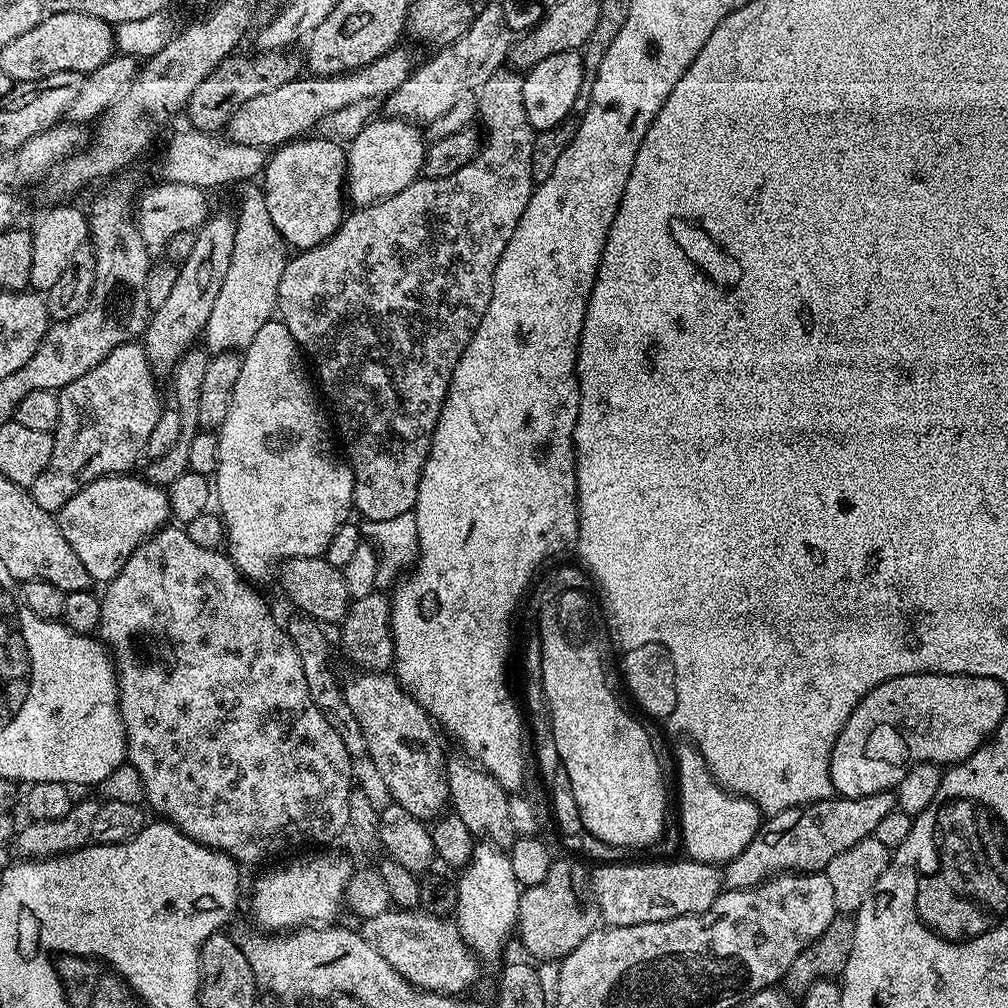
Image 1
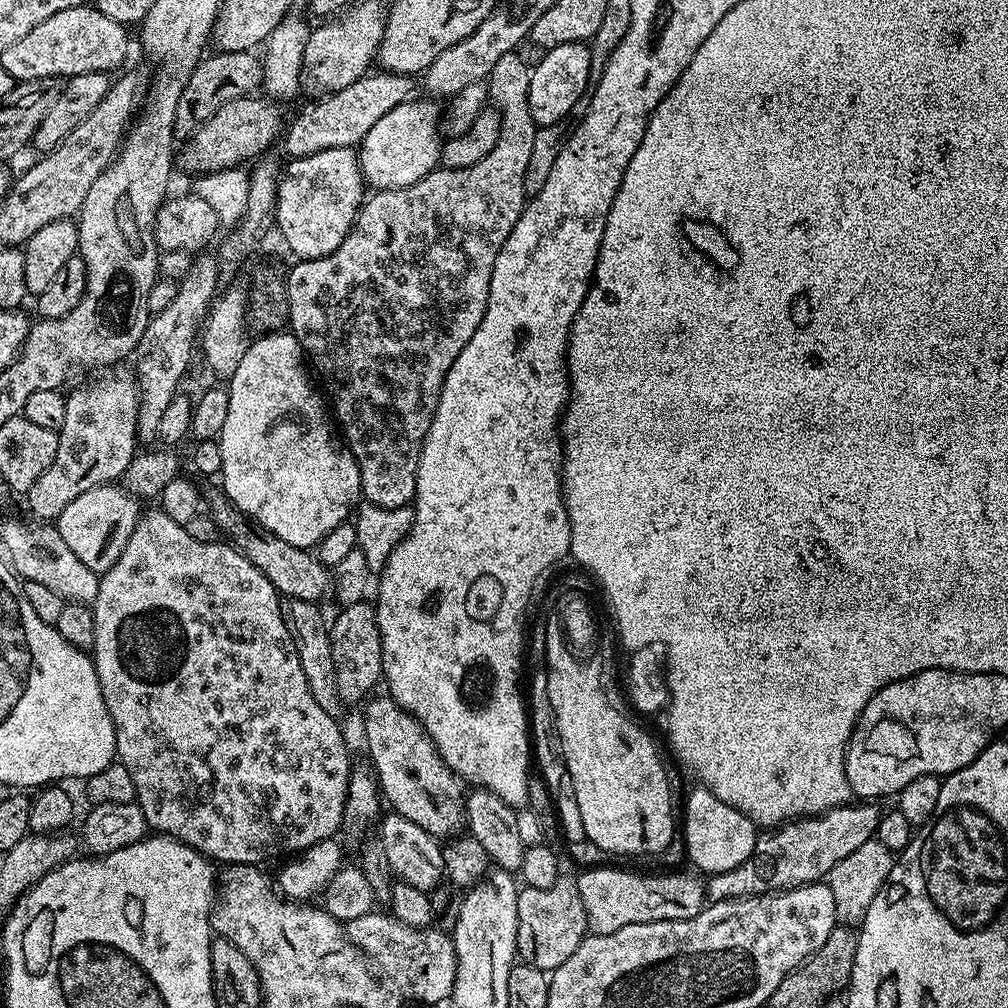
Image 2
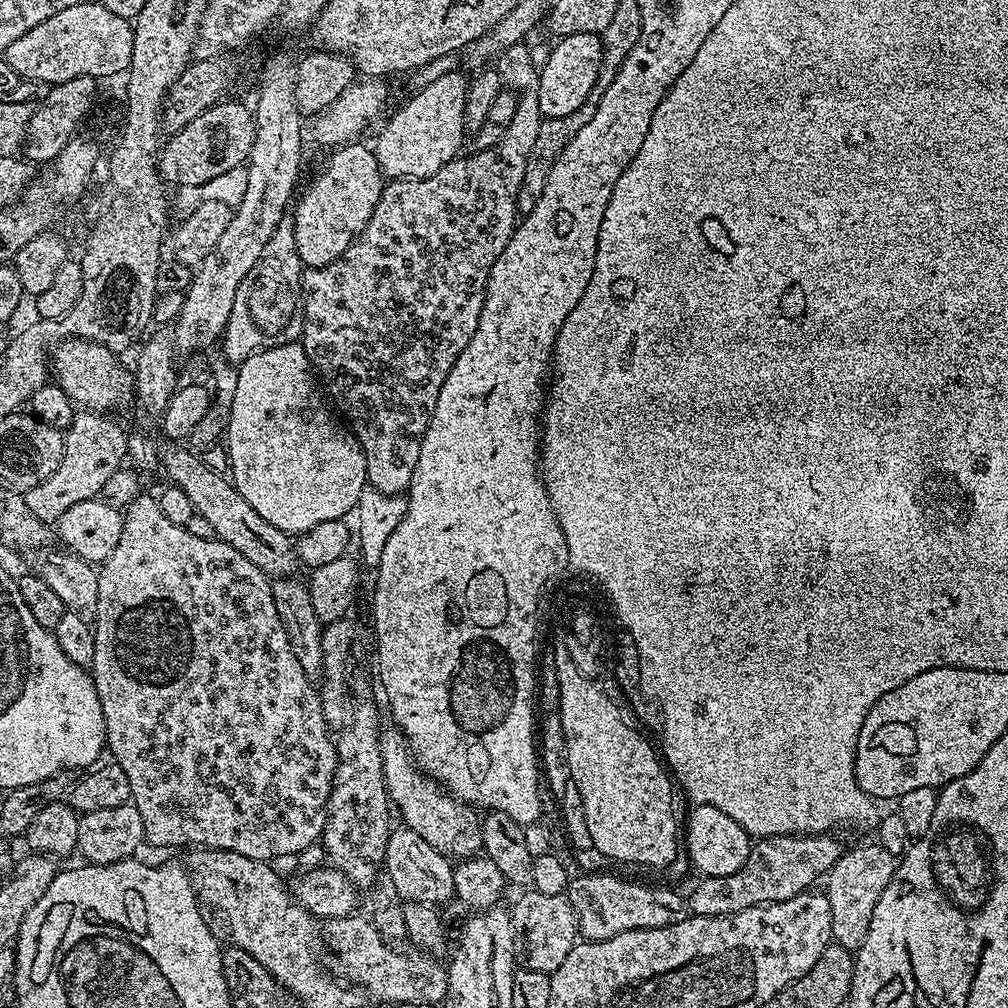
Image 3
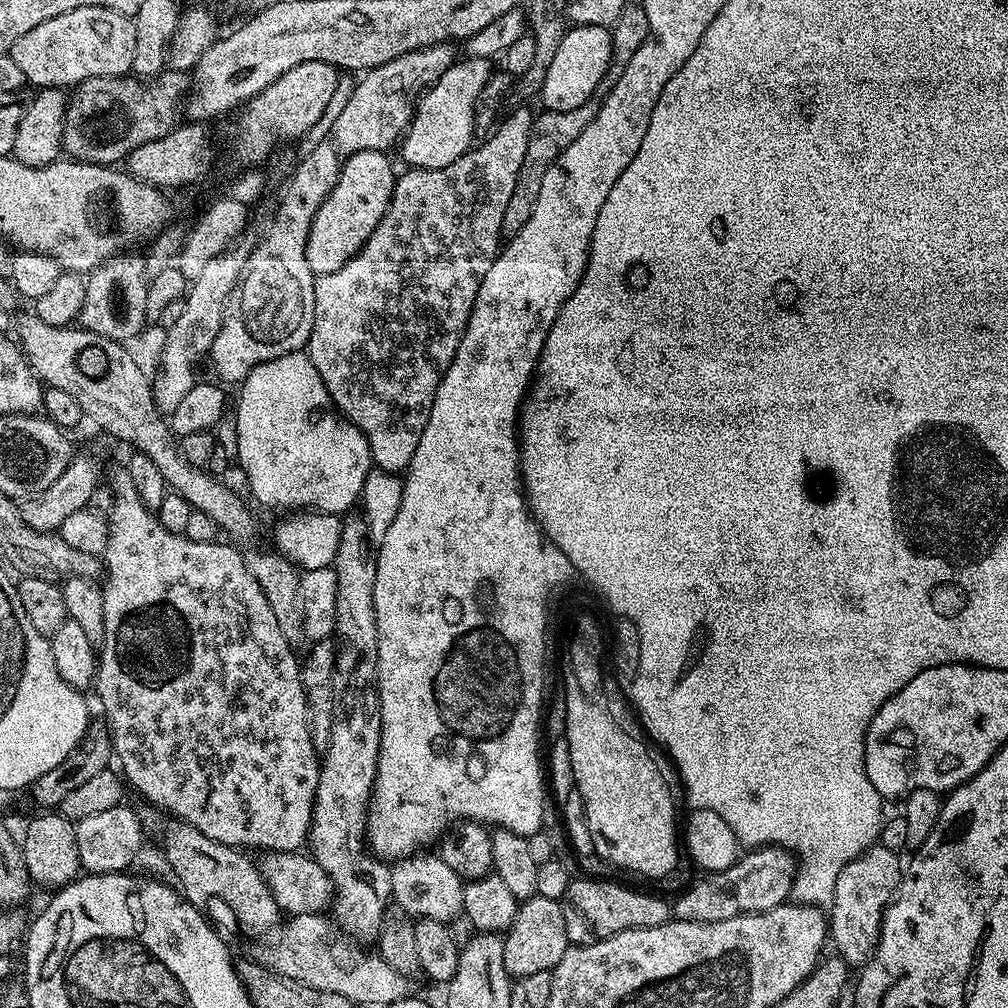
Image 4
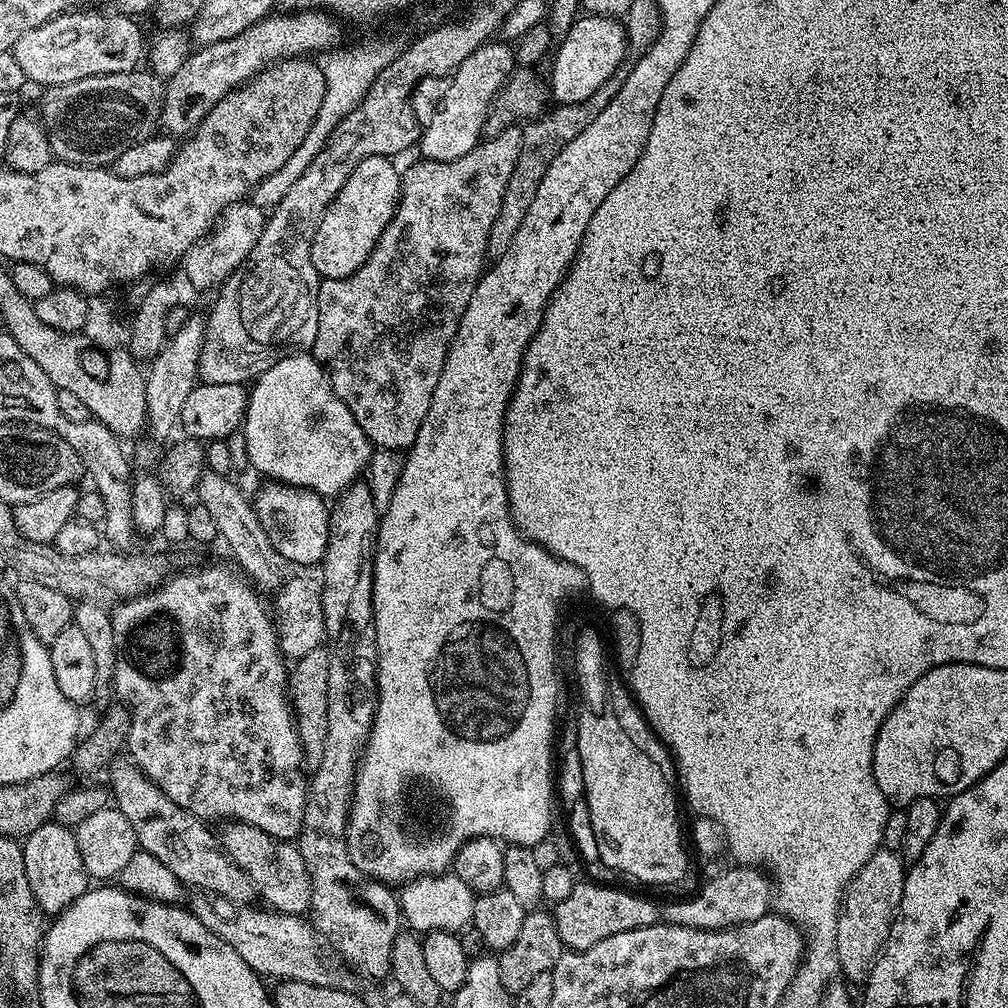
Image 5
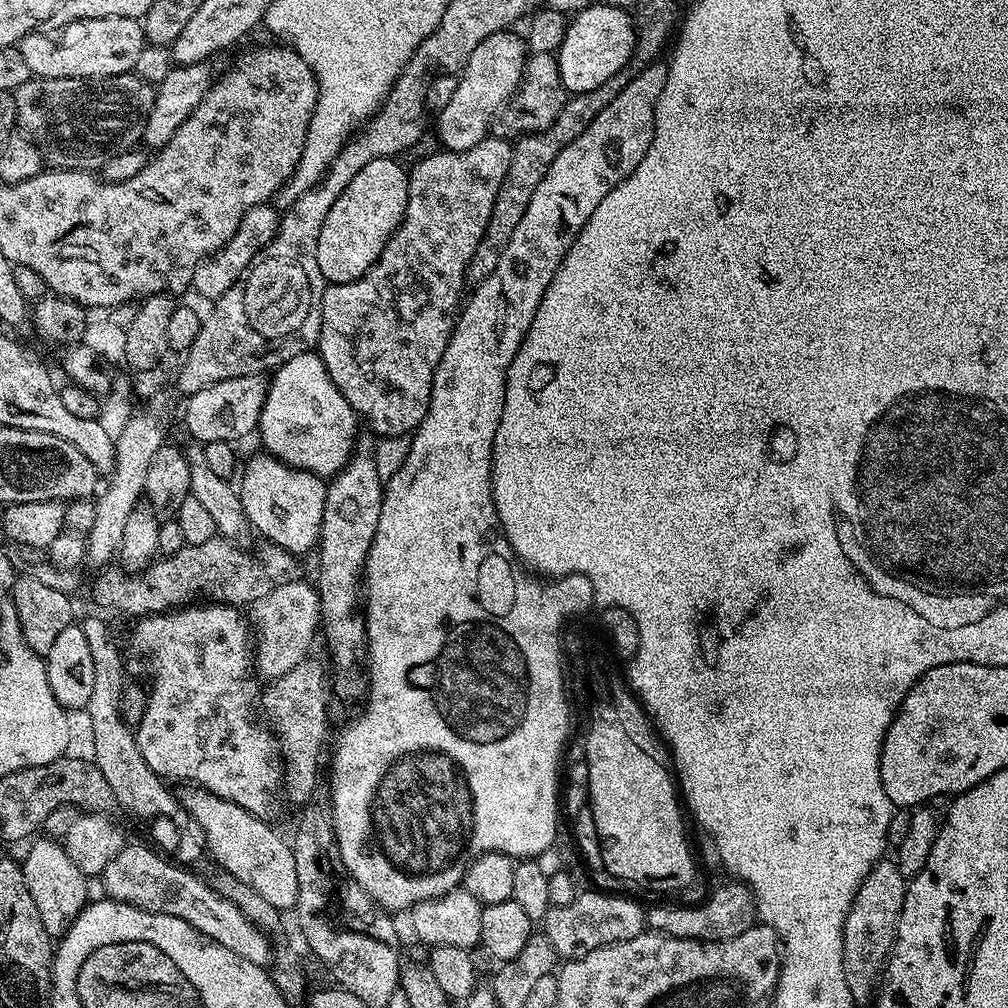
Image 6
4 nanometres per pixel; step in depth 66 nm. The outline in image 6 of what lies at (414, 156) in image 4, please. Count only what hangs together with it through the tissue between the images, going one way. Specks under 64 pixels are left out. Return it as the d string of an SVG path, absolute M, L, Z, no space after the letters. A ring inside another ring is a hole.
M505 30L490 34L490 38L482 38L482 42L474 49L474 54L466 62L464 69L458 73L456 85L440 112L440 121L436 128L440 131L440 140L445 149L449 152L461 153L470 150L470 146L478 146L490 134L492 121L495 120L497 112L508 103L508 99L515 94L516 88L520 85L520 79L524 73L525 64L529 60L530 53L526 47L526 40L523 35L515 36L515 31Z

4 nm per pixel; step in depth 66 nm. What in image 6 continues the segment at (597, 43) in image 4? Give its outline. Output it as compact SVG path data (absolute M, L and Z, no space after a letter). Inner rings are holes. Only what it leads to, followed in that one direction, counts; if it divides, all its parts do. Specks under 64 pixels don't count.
M607 2L582 9L569 19L566 38L562 38L560 51L555 53L562 86L572 96L598 90L606 78L618 74L628 64L635 45L636 26L629 9L610 6Z

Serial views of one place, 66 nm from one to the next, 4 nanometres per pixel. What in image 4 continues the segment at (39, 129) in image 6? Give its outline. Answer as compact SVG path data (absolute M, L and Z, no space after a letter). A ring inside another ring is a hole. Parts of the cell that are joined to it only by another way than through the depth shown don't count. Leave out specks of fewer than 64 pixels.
M165 70L158 76L151 77L148 88L140 88L141 81L126 76L103 76L90 78L86 82L75 85L68 102L68 113L64 115L63 151L71 159L85 164L102 164L116 166L138 146L150 142L154 138L162 138L177 127L176 112L181 111L182 101L190 92L190 76L187 71Z

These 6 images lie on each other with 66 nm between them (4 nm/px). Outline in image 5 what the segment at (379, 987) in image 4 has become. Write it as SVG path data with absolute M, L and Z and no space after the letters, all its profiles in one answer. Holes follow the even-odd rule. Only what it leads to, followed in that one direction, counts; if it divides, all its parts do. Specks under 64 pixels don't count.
M196 894L190 903L190 910L196 917L206 925L216 936L221 936L226 943L234 946L234 950L238 950L238 954L242 957L242 962L246 962L246 966L250 966L262 978L268 976L276 976L281 981L297 980L298 982L310 983L312 986L320 987L336 987L344 991L353 991L357 987L357 973L353 972L347 964L341 960L337 952L333 952L331 947L322 939L319 932L312 927L311 923L303 915L295 916L294 914L279 913L275 910L267 910L268 912L244 912L248 910L240 910L233 920L224 920L224 916L211 904L213 901L207 895Z

